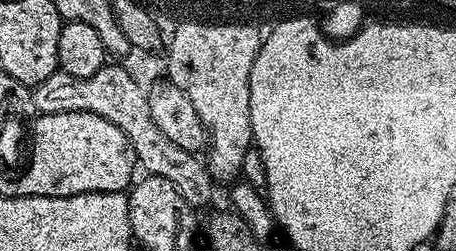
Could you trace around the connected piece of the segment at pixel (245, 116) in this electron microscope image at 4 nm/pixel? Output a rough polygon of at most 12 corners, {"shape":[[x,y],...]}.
{"shape":[[183,22],[165,75],[204,122],[208,174],[242,175],[254,142],[250,22]]}

